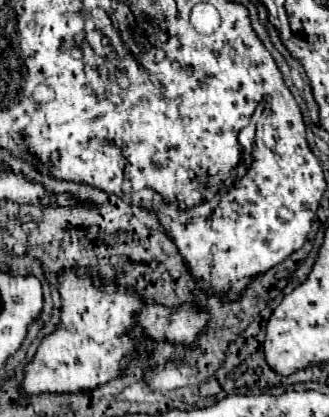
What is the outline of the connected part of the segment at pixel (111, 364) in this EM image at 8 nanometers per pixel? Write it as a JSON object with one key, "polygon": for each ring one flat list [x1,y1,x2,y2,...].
{"polygon":[[65,272,59,276,59,292,63,300,61,326,41,342,33,362,25,368,25,394,89,392,119,376,121,360,135,348,133,340,125,334,137,322,145,328,145,334,155,340,187,346,193,346,209,322,209,312,197,310,191,304,179,308,145,304,139,296,119,294,115,284,101,282,99,286,95,280,79,272]]}

